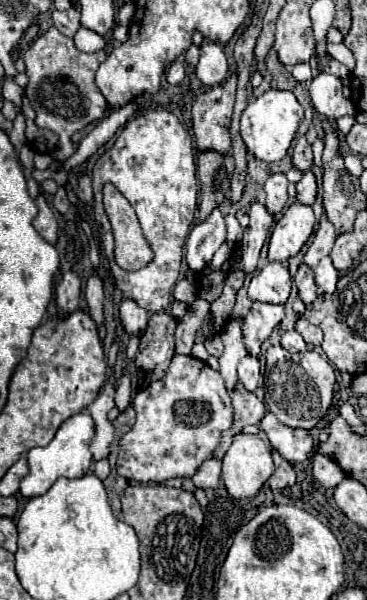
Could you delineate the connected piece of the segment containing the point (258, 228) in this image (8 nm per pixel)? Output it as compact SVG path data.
M259 202L251 204L249 218L251 218L251 222L249 222L249 226L245 230L243 240L241 240L243 256L241 256L241 262L237 264L237 268L241 268L245 274L255 272L261 246L267 240L269 230L273 226L273 214L263 204L259 204Z

